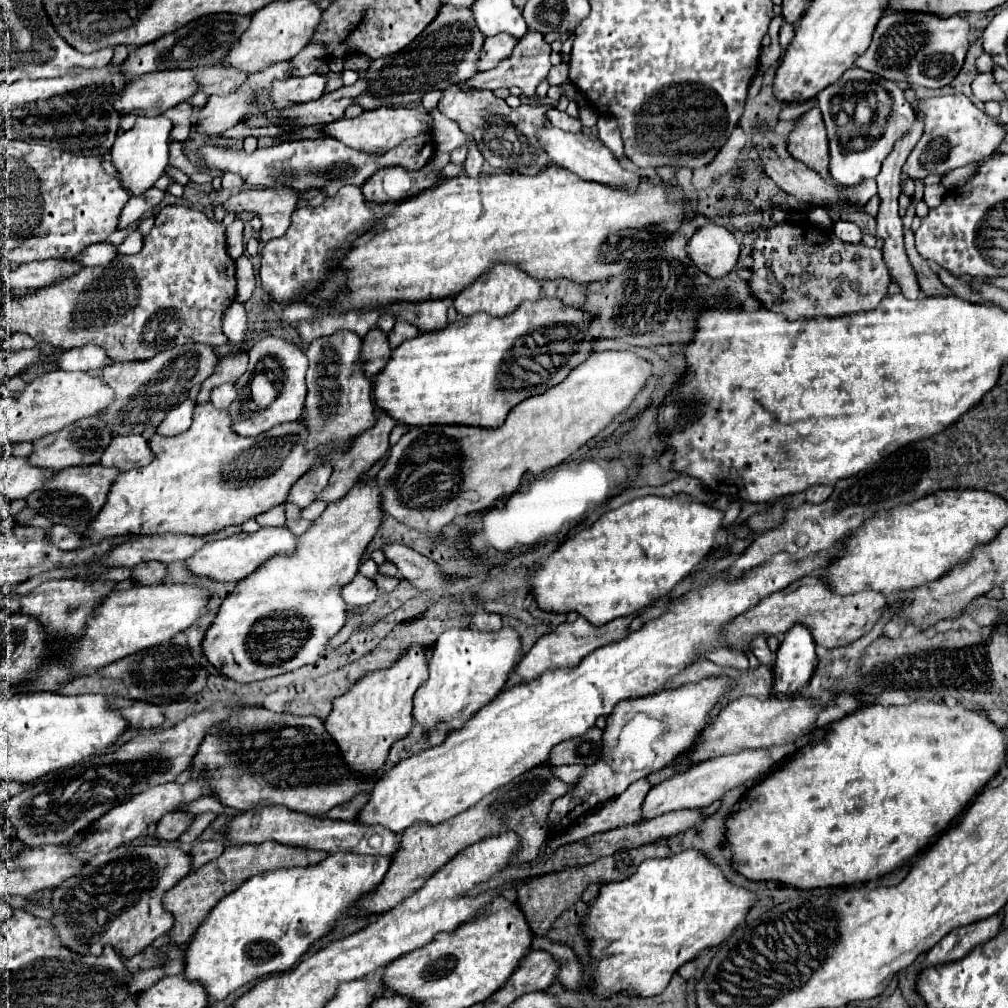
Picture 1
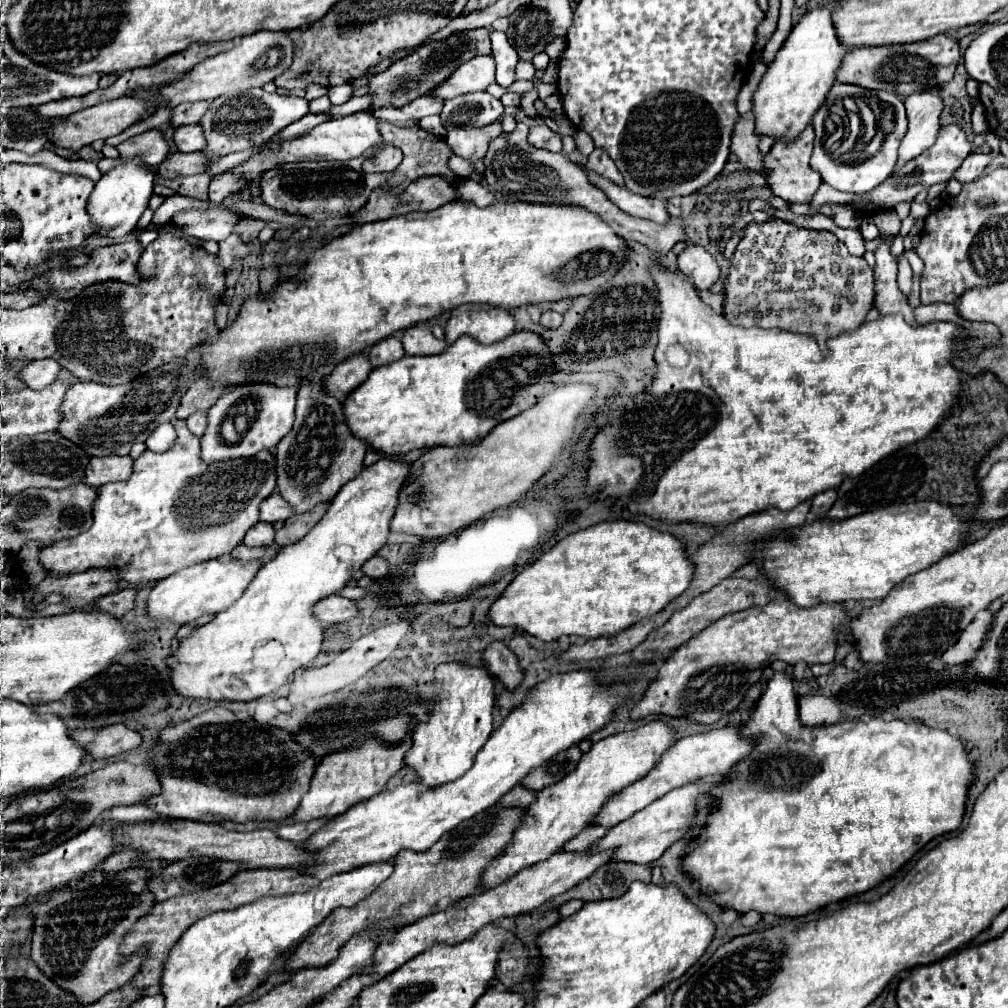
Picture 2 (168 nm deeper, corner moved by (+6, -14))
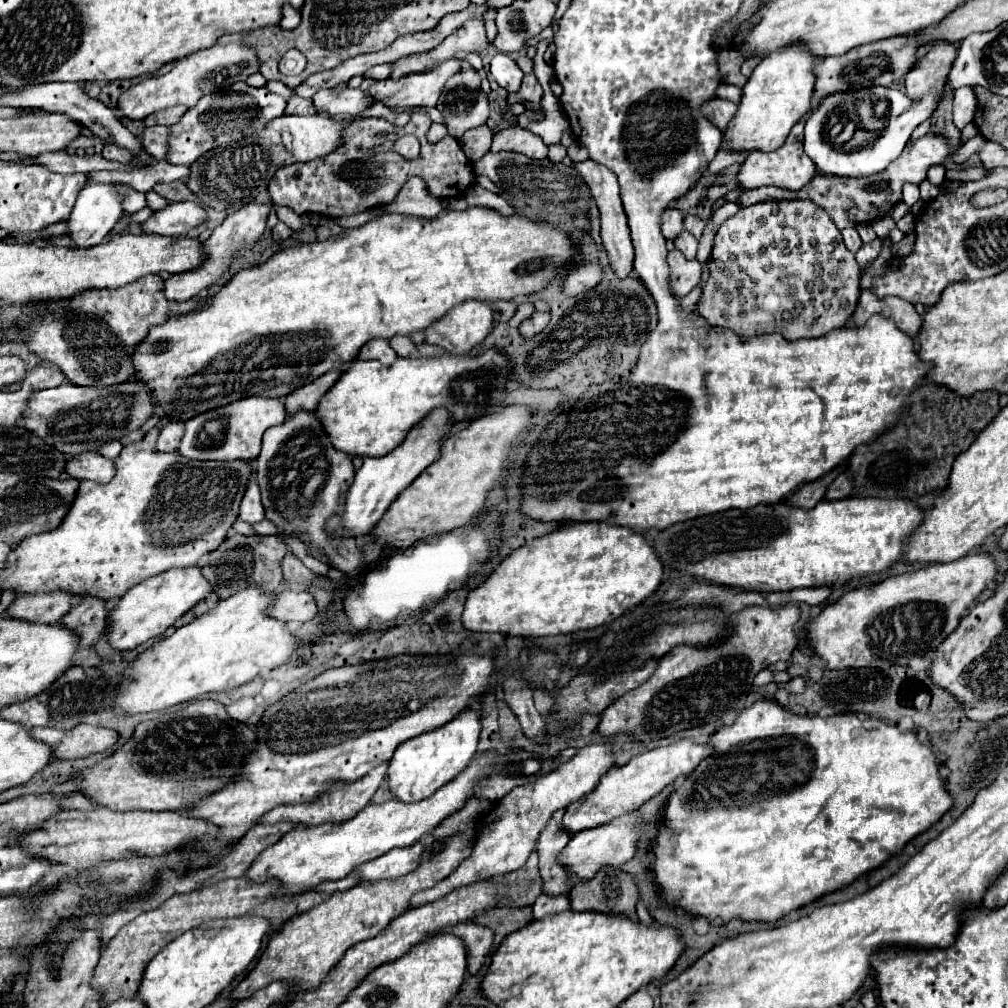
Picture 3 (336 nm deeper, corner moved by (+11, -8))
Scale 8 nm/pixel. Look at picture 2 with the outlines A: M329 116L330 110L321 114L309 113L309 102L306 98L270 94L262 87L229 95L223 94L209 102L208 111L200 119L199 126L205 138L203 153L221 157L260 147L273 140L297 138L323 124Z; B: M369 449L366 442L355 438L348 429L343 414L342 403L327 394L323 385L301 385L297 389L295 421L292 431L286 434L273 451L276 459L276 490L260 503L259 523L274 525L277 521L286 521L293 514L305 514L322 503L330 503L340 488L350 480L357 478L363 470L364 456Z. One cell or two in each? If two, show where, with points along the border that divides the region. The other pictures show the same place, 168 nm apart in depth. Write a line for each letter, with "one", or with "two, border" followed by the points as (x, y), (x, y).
A: two, border (308, 114), (289, 123), (274, 137), (275, 139)
B: two, border (275, 490), (288, 504), (293, 513)

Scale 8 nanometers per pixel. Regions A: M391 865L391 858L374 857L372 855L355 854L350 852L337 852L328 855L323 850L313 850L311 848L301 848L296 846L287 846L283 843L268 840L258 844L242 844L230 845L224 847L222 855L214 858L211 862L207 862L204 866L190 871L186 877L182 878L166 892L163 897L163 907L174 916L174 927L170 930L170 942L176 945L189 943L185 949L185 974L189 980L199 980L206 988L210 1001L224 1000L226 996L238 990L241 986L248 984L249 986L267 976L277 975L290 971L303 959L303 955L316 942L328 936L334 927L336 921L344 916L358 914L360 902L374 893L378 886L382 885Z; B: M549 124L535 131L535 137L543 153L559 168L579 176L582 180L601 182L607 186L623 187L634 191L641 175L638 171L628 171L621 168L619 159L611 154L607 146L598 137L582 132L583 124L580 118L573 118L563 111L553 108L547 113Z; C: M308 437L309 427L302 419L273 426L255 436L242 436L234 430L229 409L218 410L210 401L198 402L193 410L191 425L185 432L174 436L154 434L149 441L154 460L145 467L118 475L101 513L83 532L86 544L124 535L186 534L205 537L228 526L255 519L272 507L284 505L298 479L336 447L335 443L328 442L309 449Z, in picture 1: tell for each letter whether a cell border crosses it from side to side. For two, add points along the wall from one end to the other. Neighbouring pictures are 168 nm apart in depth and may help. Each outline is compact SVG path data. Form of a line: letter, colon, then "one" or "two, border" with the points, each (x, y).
A: two, border (329, 855), (311, 865), (280, 867), (250, 875), (211, 910), (190, 937), (189, 942)
B: two, border (549, 123), (566, 131), (581, 131)
C: one

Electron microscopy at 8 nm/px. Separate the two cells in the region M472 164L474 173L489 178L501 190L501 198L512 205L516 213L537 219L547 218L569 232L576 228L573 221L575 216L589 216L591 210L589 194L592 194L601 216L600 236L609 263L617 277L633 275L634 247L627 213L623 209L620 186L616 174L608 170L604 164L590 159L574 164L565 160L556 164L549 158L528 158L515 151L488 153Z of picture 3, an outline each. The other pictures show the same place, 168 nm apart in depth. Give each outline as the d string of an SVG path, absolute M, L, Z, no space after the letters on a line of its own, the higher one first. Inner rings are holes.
M500 151L483 155L472 164L474 173L489 178L501 190L501 198L512 205L516 213L537 219L547 218L569 232L576 228L573 221L575 216L588 217L590 214L590 189L574 165L567 160L556 164L549 158L533 159L520 152Z
M593 160L579 161L573 164L578 174L585 179L590 194L595 198L595 204L599 209L601 220L601 240L602 246L606 251L606 256L615 270L617 277L625 278L627 275L633 275L634 271L634 247L628 225L628 218L620 195L620 186L616 174L608 170L604 164Z

